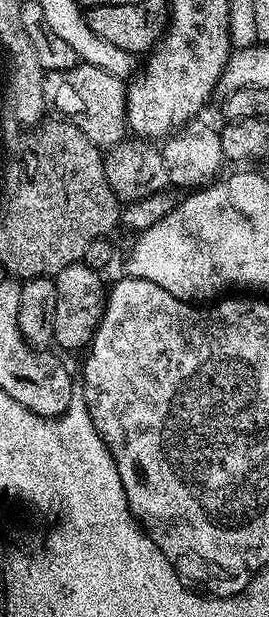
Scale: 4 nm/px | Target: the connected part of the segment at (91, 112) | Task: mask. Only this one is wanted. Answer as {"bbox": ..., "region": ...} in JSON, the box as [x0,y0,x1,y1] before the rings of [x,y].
{"bbox":[43,64,127,148],"region":[[[77,64],[73,68],[46,71],[43,91],[50,109],[71,121],[94,146],[110,148],[124,141],[127,126],[127,88],[124,79],[96,66]]]}

